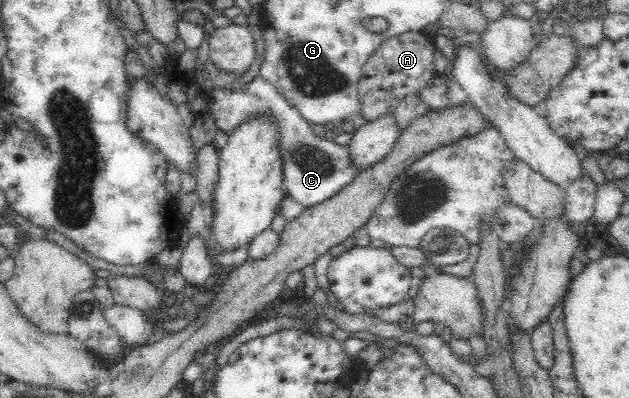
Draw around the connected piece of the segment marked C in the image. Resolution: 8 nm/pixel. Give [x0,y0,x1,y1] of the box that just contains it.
[189,75,360,208]

